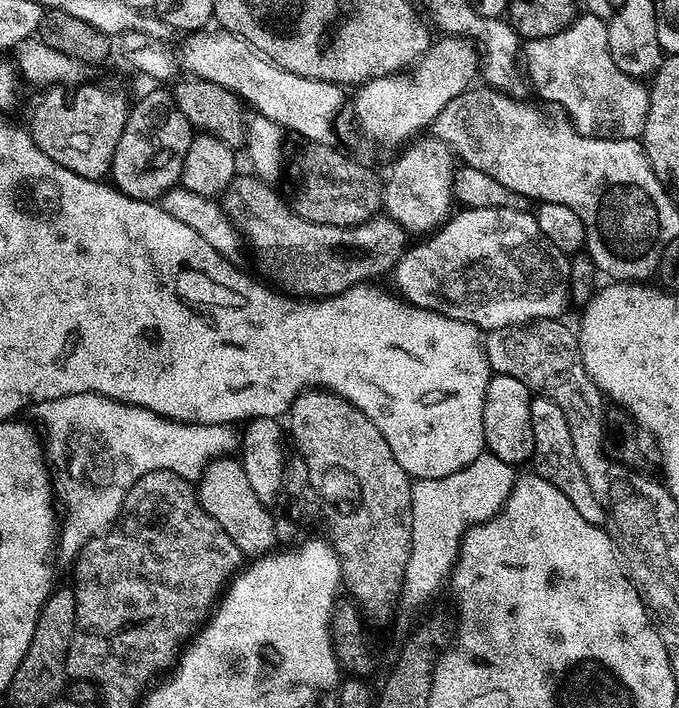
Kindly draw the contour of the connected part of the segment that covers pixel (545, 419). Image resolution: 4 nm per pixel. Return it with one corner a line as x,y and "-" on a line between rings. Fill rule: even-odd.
533,395
530,406
530,426
534,426
534,454
530,464
535,475
546,478
550,486
558,486
562,494
574,505
574,510
586,518
586,522
594,522
601,526
608,524
608,512
594,498
594,490
590,490
590,482
586,482
586,474
582,474
582,466
578,466
578,458
574,458
574,442
570,442
570,426
566,426
566,414
558,410
558,406
546,396

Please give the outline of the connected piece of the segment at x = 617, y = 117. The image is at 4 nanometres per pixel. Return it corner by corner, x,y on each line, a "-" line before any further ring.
587,14
577,15
566,30
550,34
550,38
529,40
523,45
522,60
526,65
526,76
536,87
536,92
544,100
557,104
564,112
569,112
571,123
584,136
597,136
603,140
634,140
643,137
646,114
650,106
649,85
643,79
631,76
614,66
608,49
608,25
603,20

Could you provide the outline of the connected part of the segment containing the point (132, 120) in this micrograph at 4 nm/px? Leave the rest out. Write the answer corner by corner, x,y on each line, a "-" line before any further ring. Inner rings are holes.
156,86
140,101
131,105
128,124
122,130
122,138
114,150
111,183
122,194
135,200
159,201
164,193
177,187
182,174
182,162
194,135
194,126
178,110
173,93
163,92

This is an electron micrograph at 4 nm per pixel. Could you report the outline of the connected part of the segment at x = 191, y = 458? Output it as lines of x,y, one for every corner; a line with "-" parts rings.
83,392
82,394
70,394
62,398
54,398
53,400
43,400
41,404
33,404
30,409
31,415
36,415
36,420
42,427
48,428
48,444
46,440
46,460
50,465
51,471
54,473
54,496
57,501
64,503
64,512
62,508
62,527
58,532
58,544
62,549
74,548
81,550
95,538
95,536
103,536
113,524
120,518
120,510
124,506
124,499
130,490
130,486
134,486
134,482
138,482
138,478
142,478
146,474
150,474
154,470
170,470
174,474
178,474
184,480
189,482
199,481
201,471
208,465
209,461
218,456
225,455
229,451
228,447
232,444
233,429
226,424
179,424
176,420
167,420
165,416
154,414
148,408
138,408
133,404
123,404
117,400
111,400
105,396
99,396
96,392

